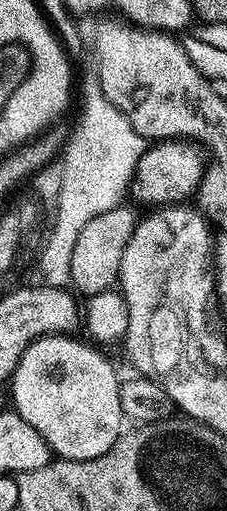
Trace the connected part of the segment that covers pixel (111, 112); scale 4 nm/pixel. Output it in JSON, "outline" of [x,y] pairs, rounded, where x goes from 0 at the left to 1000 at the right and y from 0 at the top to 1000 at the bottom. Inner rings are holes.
{"outline":[[[410,174],[374,186],[374,211],[357,217],[357,235],[317,243],[317,256],[304,262],[300,278],[278,290],[278,358],[260,376],[256,425],[242,444],[211,450],[194,462],[181,491],[181,538],[203,556],[220,562],[308,560],[313,542],[313,495],[330,489],[330,470],[348,466],[348,448],[401,432],[401,425],[436,425],[436,417],[471,417],[471,409],[507,409],[537,403],[533,389],[573,372],[590,356],[604,325],[621,309],[639,305],[648,294],[643,266],[621,264],[559,237],[559,229],[471,190],[441,174]]]}

